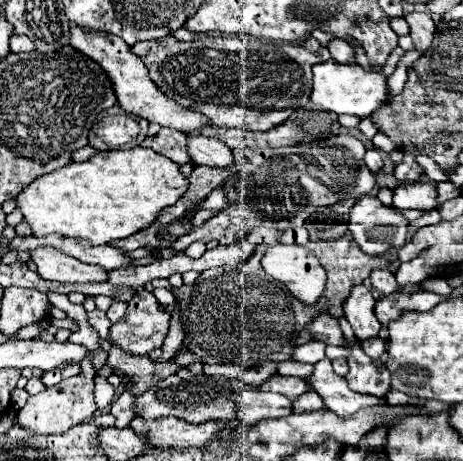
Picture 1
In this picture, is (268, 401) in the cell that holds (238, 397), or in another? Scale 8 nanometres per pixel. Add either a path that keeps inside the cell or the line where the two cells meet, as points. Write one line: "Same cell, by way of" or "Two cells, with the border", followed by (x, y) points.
Same cell, by way of (246, 400)

